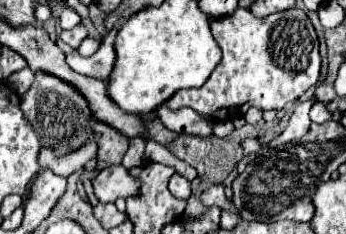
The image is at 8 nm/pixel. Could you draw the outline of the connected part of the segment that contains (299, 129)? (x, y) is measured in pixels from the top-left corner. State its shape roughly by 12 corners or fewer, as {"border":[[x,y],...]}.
{"border":[[316,97],[296,105],[288,127],[268,147],[282,147],[310,127],[310,107]]}

